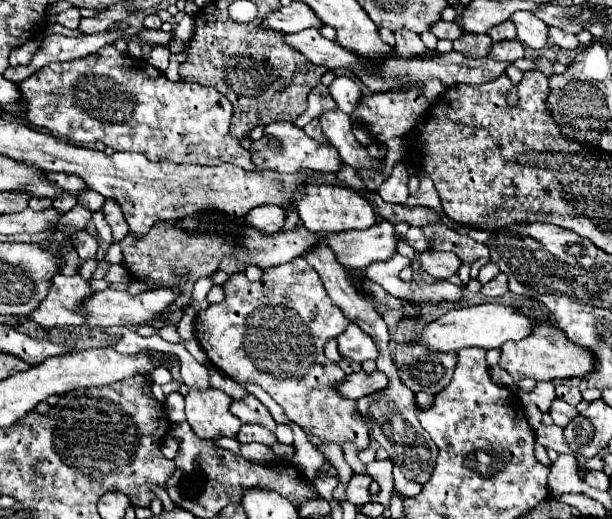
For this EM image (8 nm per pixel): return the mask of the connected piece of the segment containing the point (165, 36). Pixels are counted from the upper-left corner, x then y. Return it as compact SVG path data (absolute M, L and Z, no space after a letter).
M142 28L142 30L138 32L138 36L140 36L140 40L144 40L146 44L162 44L162 46L166 46L166 44L170 42L170 38L172 38L172 34L168 34L168 32L148 30L148 28Z

